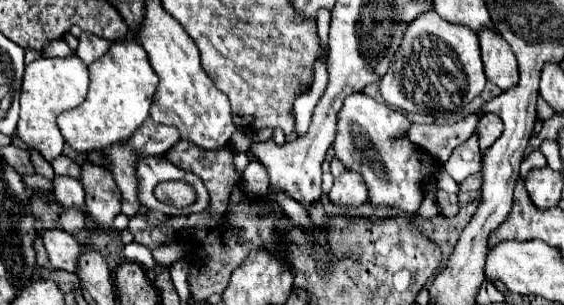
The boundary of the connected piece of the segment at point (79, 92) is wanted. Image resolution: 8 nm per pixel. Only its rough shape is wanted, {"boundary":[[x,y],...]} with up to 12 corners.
{"boundary":[[83,60],[25,66],[17,136],[47,162],[63,150],[57,116],[89,88]]}

